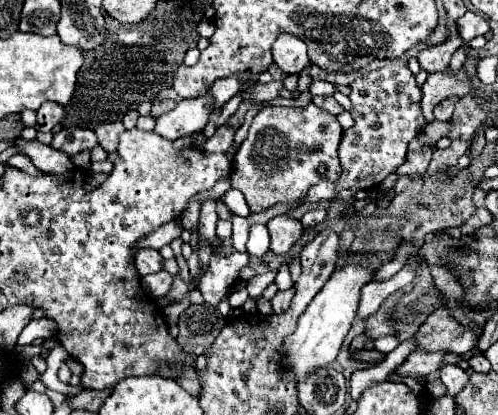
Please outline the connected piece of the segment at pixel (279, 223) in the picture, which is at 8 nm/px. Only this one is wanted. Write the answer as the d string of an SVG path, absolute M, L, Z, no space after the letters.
M278 215L268 221L268 231L272 237L270 249L278 255L284 255L302 235L302 223L288 215Z

